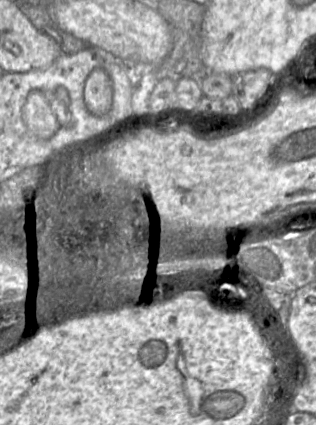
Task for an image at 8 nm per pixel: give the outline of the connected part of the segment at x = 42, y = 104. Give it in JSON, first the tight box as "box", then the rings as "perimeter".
{"box":[22,90,59,139],"perimeter":[[[40,90],[29,92],[22,108],[22,119],[27,128],[42,139],[51,138],[59,129],[59,123]]]}

